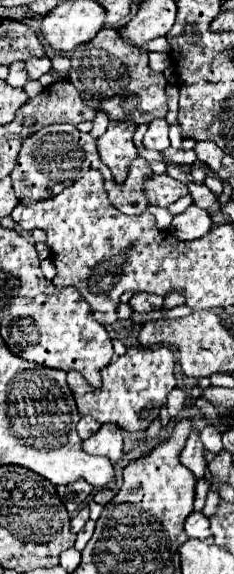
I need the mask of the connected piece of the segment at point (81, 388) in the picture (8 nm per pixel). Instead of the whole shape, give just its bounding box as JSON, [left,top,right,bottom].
[68,345,176,431]

